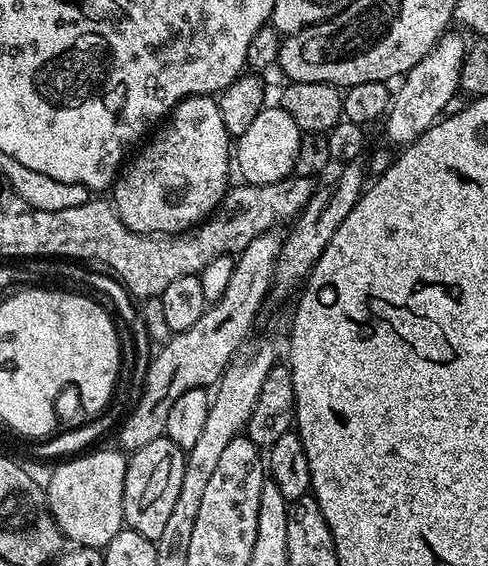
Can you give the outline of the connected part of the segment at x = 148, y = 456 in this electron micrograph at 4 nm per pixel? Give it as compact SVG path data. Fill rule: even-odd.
M163 435L127 458L124 524L127 528L138 531L138 535L146 535L146 539L153 543L158 539L158 535L162 535L162 526L178 499L178 490L182 488L185 456L185 450L179 449L167 435Z

